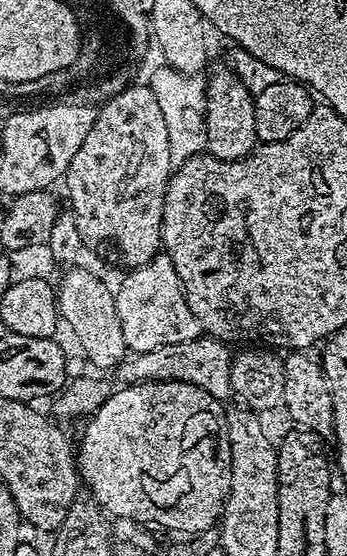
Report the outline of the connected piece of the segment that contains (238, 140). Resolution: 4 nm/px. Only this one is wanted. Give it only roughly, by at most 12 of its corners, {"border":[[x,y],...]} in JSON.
{"border":[[231,66],[211,68],[202,95],[207,154],[258,145],[256,100]]}

